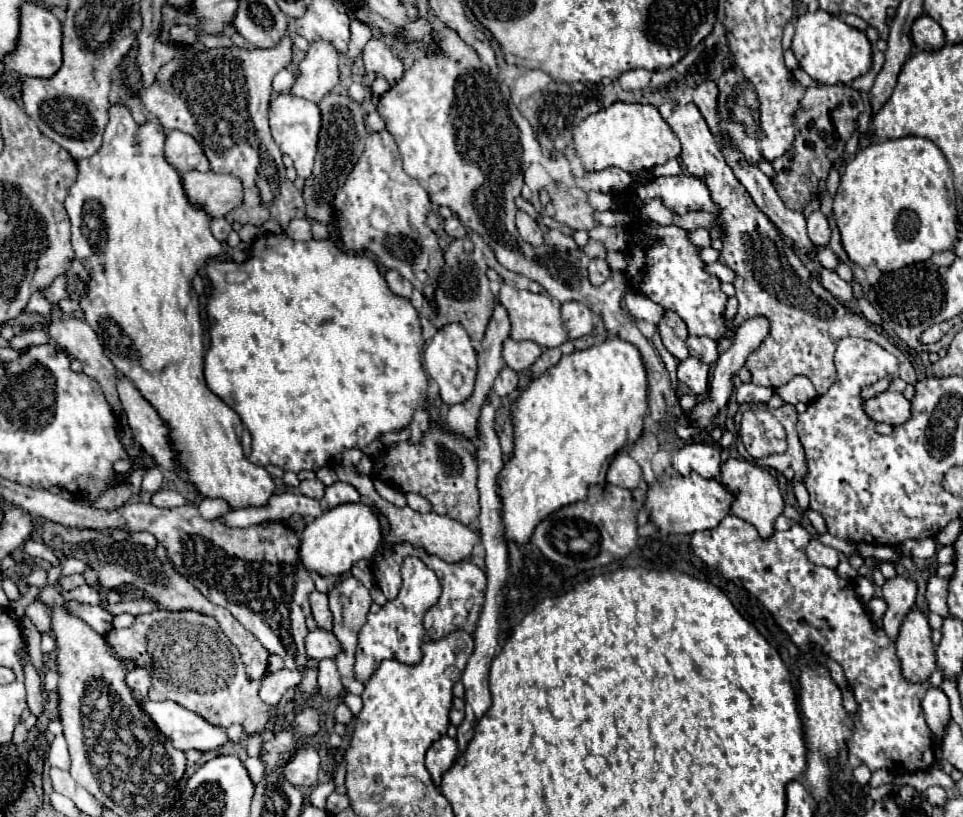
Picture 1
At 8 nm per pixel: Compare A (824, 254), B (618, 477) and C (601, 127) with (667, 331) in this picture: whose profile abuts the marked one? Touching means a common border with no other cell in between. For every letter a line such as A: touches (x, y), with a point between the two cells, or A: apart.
A: apart
B: apart
C: apart

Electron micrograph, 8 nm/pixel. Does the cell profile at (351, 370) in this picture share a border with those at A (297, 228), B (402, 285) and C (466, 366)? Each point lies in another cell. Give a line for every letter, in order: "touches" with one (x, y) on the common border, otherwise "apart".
A: touches (298, 240)
B: touches (390, 288)
C: touches (422, 361)

